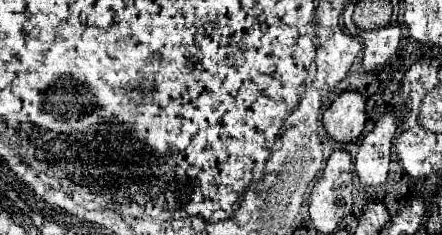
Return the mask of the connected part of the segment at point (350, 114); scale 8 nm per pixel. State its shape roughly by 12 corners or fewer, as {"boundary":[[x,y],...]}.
{"boundary":[[338,96],[322,118],[326,136],[340,144],[362,134],[364,98]]}

